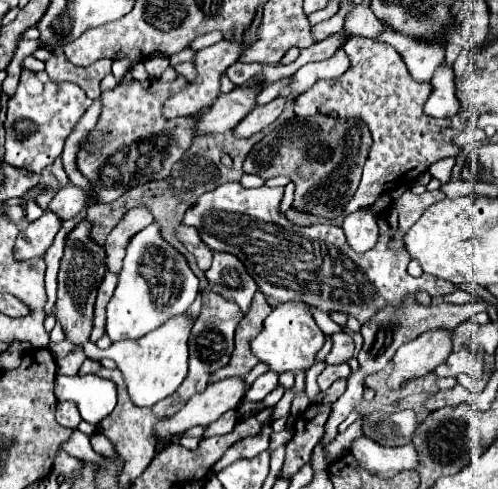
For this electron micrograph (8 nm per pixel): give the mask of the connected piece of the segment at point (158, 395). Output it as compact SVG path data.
M186 313L168 319L156 331L144 335L142 339L126 339L112 343L110 349L100 349L96 343L86 343L84 351L94 359L112 359L118 369L124 373L124 381L128 385L130 399L140 407L150 407L166 397L170 397L178 385L184 381L188 373L188 337L192 331L196 317L188 317Z

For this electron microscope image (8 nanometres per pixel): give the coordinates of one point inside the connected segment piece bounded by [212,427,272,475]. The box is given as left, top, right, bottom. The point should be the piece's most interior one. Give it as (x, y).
(250, 447)

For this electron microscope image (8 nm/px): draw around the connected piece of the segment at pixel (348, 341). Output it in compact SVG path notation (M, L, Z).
M340 331L332 335L332 351L326 355L326 363L346 363L354 355L354 341L348 333Z

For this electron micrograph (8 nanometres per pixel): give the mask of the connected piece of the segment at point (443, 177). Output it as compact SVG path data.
M446 157L446 159L440 159L438 163L434 163L434 165L430 167L430 173L432 173L432 177L436 177L438 181L446 183L446 181L450 181L452 167L454 167L454 157Z

